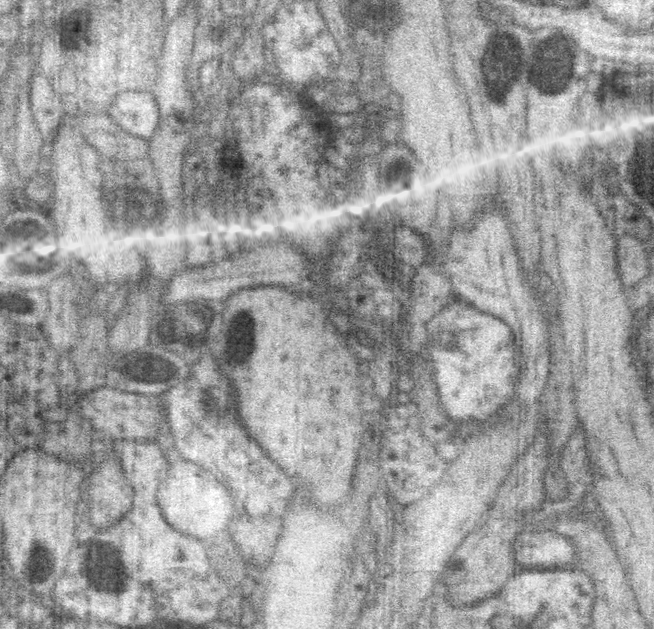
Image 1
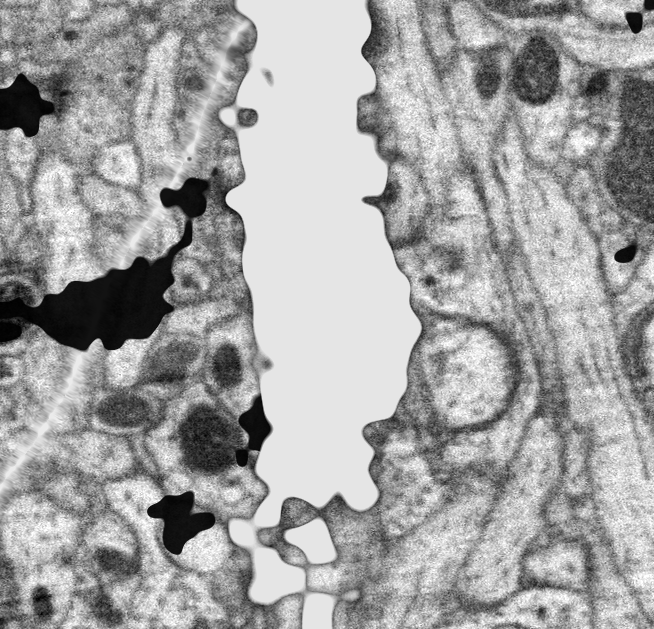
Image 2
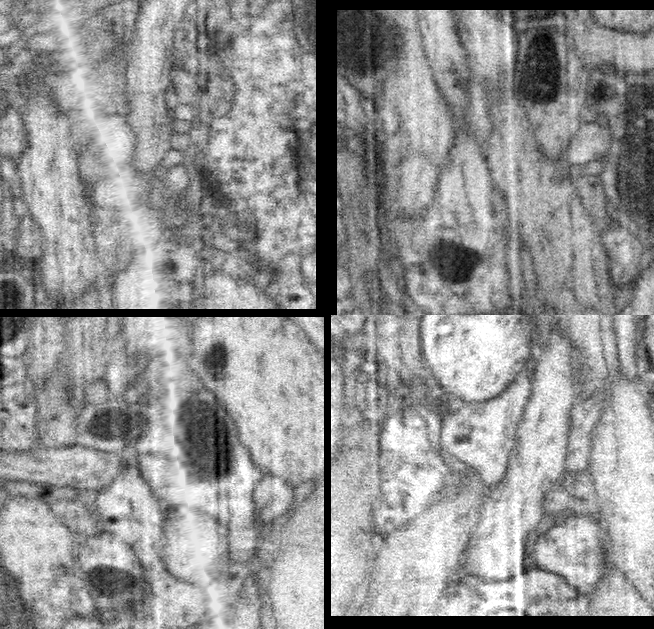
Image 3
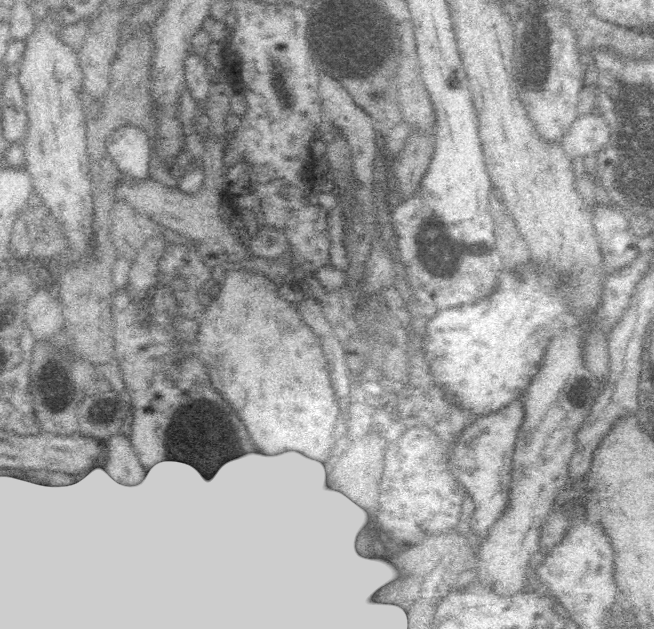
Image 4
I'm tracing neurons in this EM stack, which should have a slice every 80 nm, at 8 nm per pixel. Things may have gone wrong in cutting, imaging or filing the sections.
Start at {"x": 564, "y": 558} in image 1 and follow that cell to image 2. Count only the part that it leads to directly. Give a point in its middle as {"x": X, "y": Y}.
{"x": 563, "y": 563}

